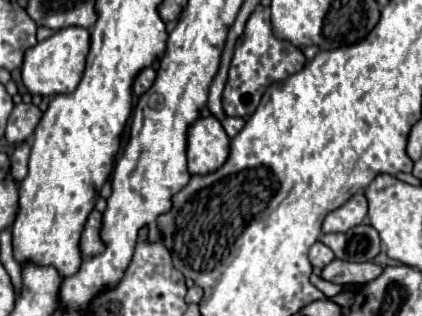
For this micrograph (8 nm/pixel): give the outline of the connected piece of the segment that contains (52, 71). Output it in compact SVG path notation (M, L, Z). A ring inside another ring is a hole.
M61 28L51 38L37 42L25 52L23 66L21 66L21 80L31 94L41 96L55 96L73 92L83 76L85 58L89 52L89 32L85 28Z

